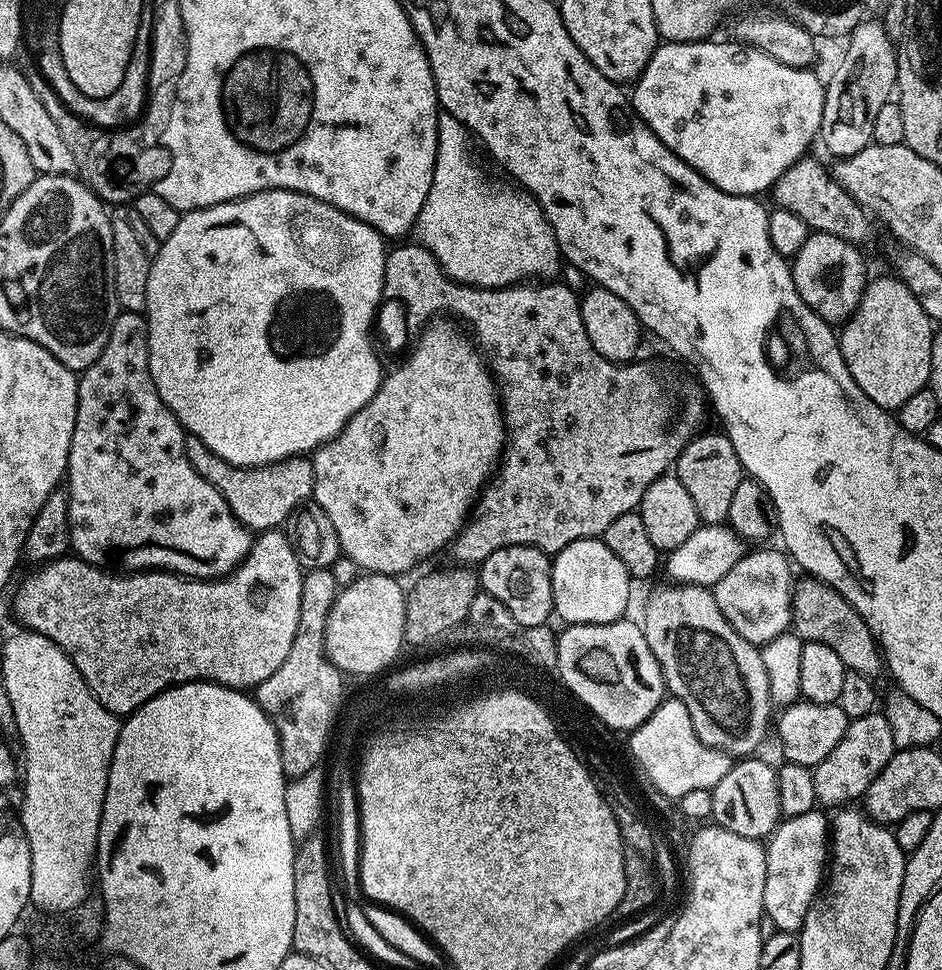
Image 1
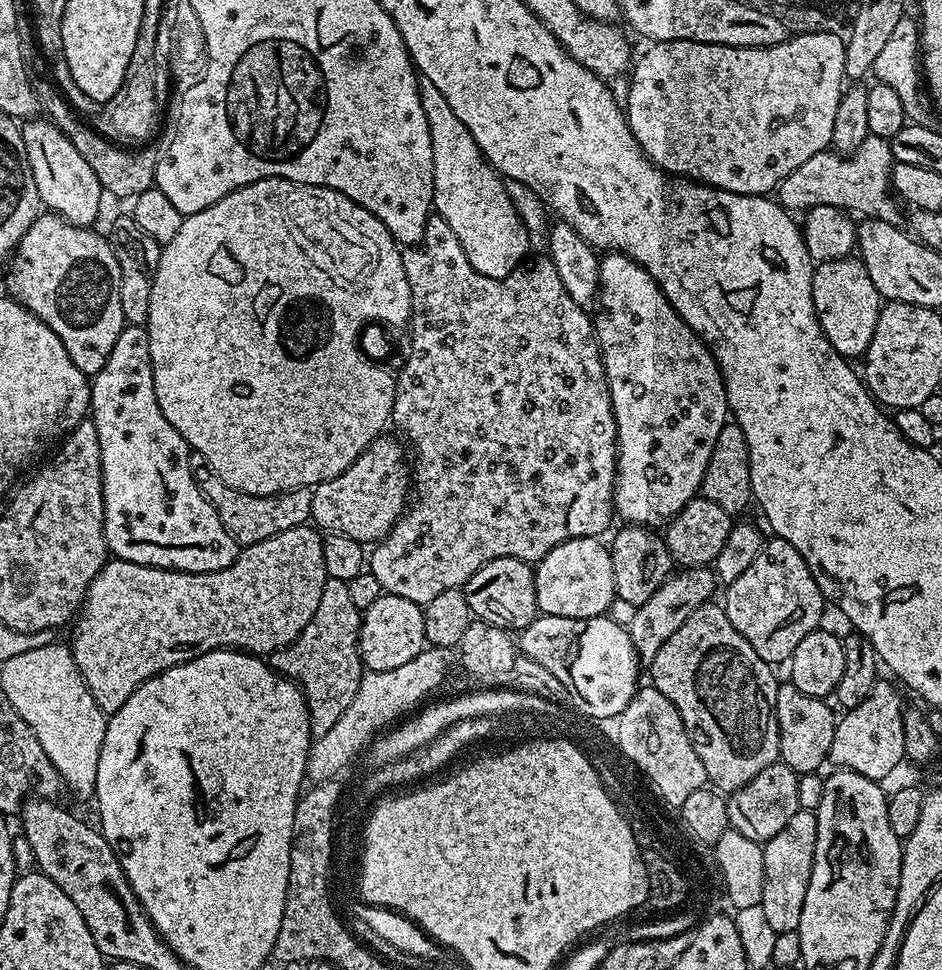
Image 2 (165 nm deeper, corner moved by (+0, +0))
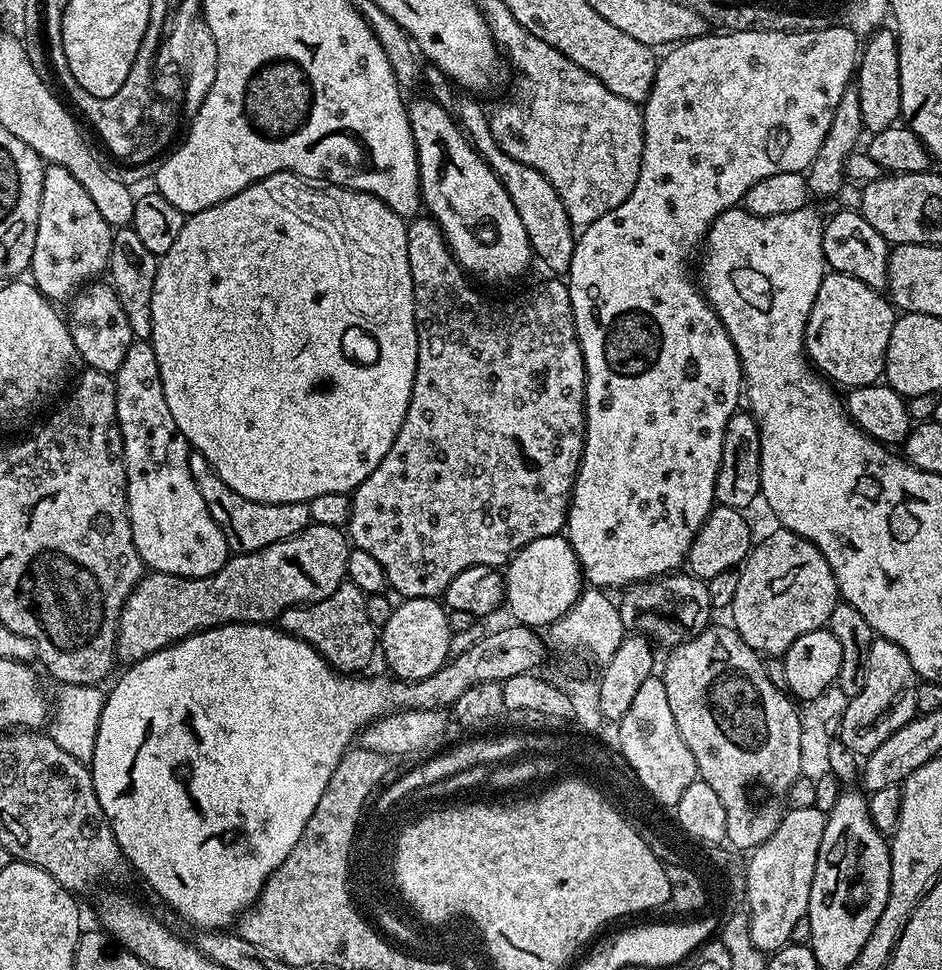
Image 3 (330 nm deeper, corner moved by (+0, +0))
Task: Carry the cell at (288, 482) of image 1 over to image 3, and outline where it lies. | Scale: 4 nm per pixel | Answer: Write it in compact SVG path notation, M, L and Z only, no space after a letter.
M189 451L188 465L190 474L198 486L198 494L202 494L202 502L206 502L206 510L210 510L214 522L218 522L228 547L233 553L261 552L274 542L282 542L286 538L303 532L311 521L312 515L307 503L263 504L254 502L250 498L242 498L242 494L230 490L230 486L226 486L226 482L218 478L218 474L201 452Z

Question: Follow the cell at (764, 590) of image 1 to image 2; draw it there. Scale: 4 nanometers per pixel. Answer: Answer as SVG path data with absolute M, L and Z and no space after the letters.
M779 538L765 539L758 558L754 558L754 562L746 566L746 571L740 577L734 578L732 584L727 585L725 592L728 593L725 594L724 600L722 599L722 607L730 622L738 630L738 634L742 634L742 638L746 638L750 646L754 646L754 654L758 654L758 658L773 666L779 666L783 660L784 663L791 661L798 642L802 642L806 634L819 629L826 603L824 595L820 593L818 582L814 582L814 574L810 574L802 554L798 554L798 550L790 546L790 542Z

